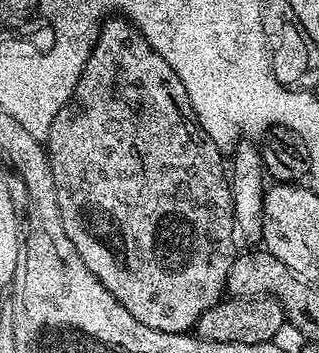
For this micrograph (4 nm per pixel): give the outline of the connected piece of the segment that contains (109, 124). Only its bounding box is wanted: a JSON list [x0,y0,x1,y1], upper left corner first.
[44,17,236,335]

